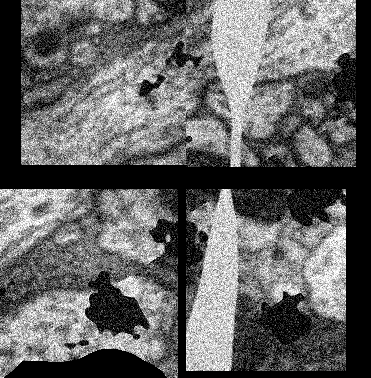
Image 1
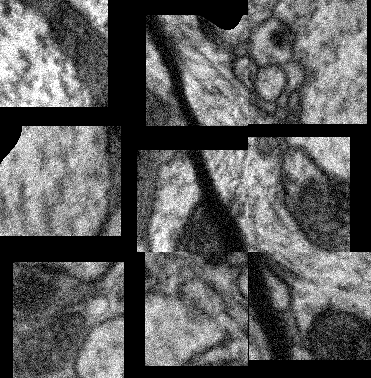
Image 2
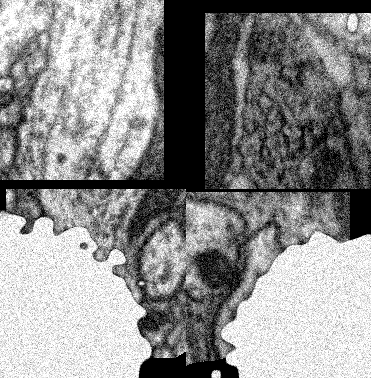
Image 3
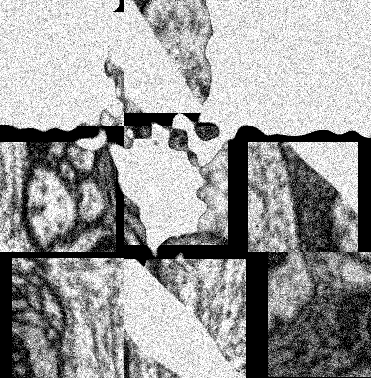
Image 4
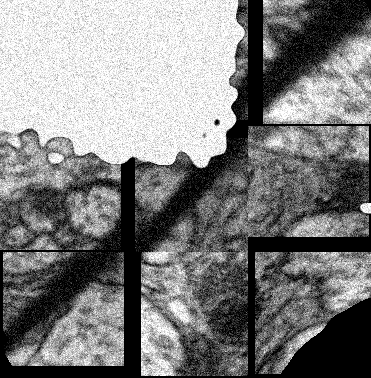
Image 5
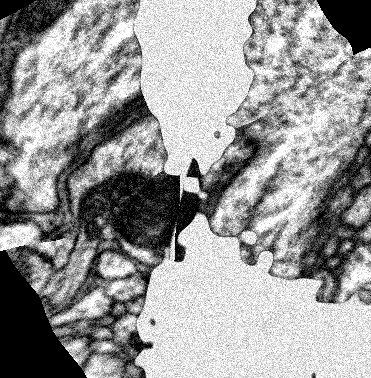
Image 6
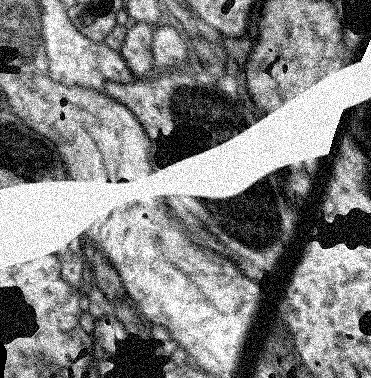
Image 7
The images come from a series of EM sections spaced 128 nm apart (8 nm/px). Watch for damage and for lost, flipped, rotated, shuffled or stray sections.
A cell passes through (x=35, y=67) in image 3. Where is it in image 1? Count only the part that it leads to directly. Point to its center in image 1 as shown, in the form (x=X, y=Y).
(x=48, y=92)

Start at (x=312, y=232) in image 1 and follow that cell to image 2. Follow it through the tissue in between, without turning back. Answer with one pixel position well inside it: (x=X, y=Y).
(x=206, y=299)

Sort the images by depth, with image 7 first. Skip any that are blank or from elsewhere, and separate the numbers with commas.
7, 6, 2, 1, 4, 5, 3

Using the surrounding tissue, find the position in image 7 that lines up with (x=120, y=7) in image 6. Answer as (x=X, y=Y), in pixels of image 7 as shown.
(x=353, y=260)

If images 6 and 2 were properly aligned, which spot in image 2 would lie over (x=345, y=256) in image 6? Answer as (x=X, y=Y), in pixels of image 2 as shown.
(x=295, y=102)

